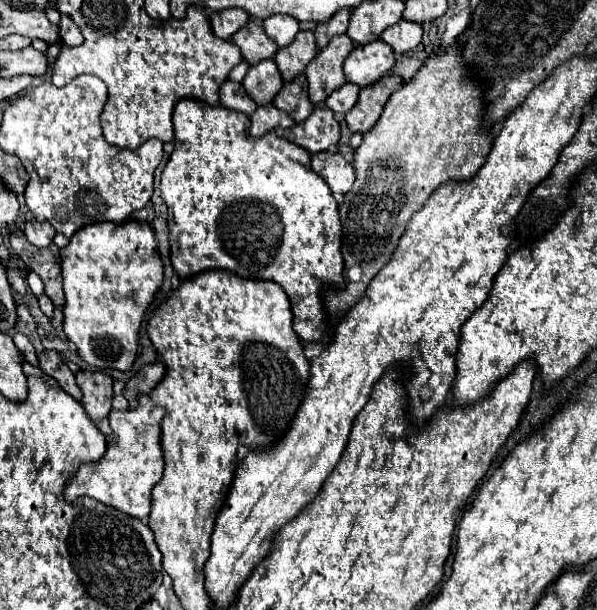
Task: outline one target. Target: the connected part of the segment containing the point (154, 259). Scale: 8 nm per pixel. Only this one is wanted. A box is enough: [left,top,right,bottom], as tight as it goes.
[60,221,164,371]

